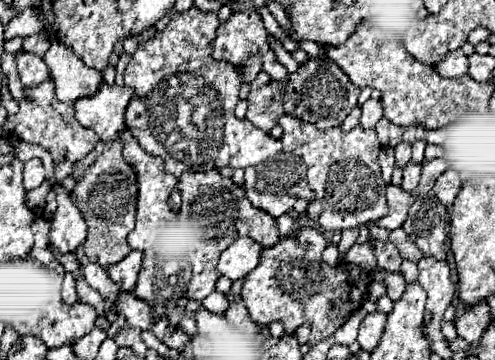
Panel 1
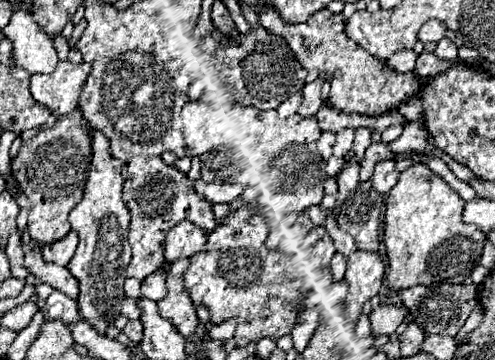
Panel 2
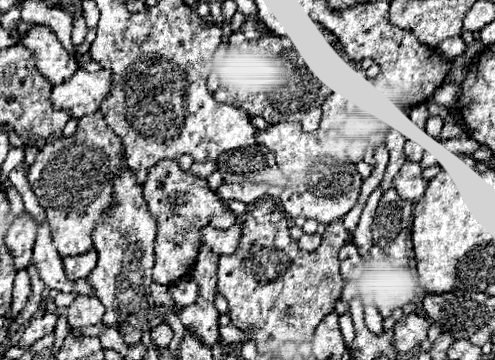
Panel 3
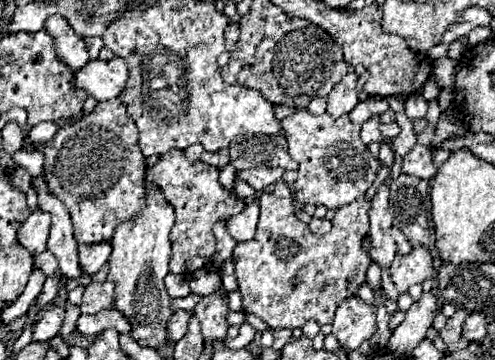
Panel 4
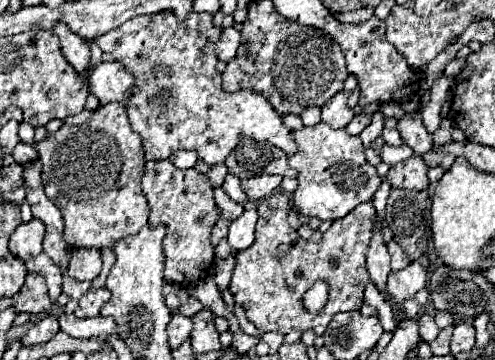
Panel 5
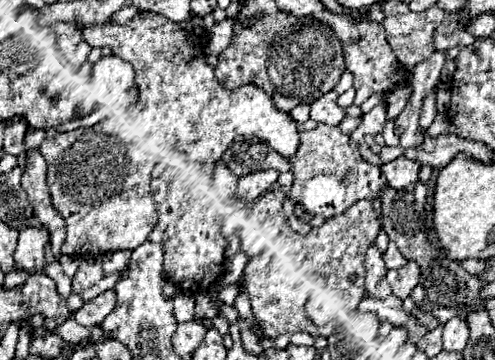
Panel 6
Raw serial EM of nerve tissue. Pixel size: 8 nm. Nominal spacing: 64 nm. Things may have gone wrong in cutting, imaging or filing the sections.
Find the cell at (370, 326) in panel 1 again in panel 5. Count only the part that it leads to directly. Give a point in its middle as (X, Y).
(350, 334)

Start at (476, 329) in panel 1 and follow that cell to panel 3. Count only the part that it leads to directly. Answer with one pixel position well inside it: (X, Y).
(411, 329)

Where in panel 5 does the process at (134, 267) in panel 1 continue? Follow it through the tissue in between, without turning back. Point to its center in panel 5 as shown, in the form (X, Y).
(86, 264)

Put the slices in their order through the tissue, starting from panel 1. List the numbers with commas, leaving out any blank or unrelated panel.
1, 2, 3, 4, 5, 6

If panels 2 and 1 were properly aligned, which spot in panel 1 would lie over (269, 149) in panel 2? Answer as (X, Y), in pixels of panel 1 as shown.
(332, 169)

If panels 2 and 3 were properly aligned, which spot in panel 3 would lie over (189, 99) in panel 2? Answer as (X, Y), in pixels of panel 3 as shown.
(206, 100)

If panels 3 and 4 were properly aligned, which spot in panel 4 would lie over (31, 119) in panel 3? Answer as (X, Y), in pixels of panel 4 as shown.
(43, 106)

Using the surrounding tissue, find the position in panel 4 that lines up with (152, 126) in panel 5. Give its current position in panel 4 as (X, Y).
(154, 121)

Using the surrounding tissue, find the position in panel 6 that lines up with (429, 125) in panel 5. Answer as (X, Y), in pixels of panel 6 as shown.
(424, 120)

